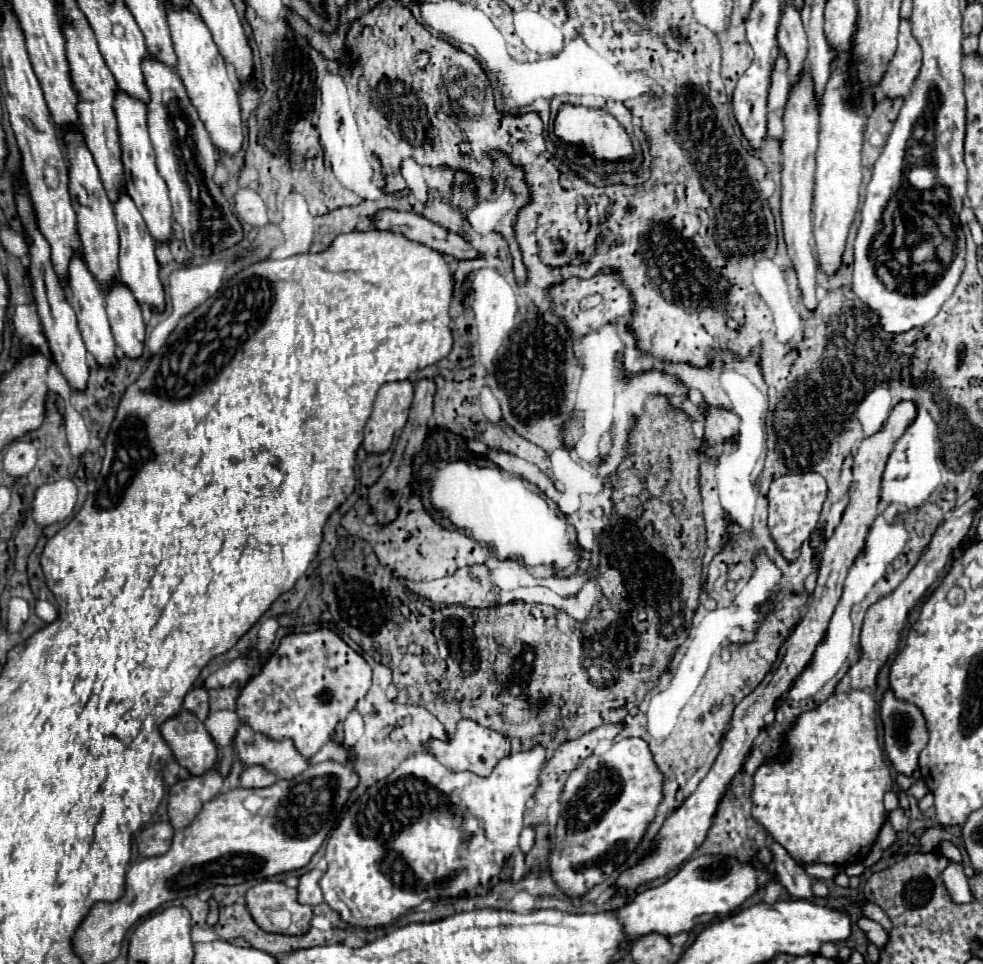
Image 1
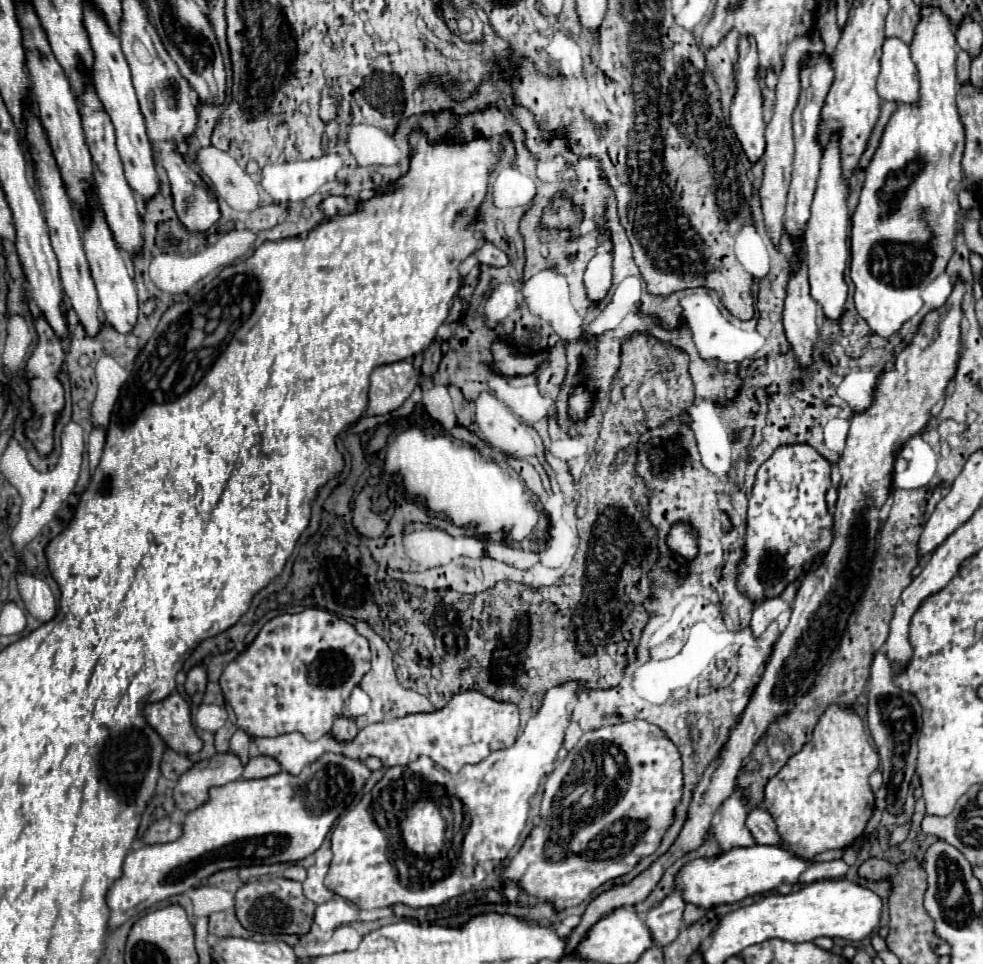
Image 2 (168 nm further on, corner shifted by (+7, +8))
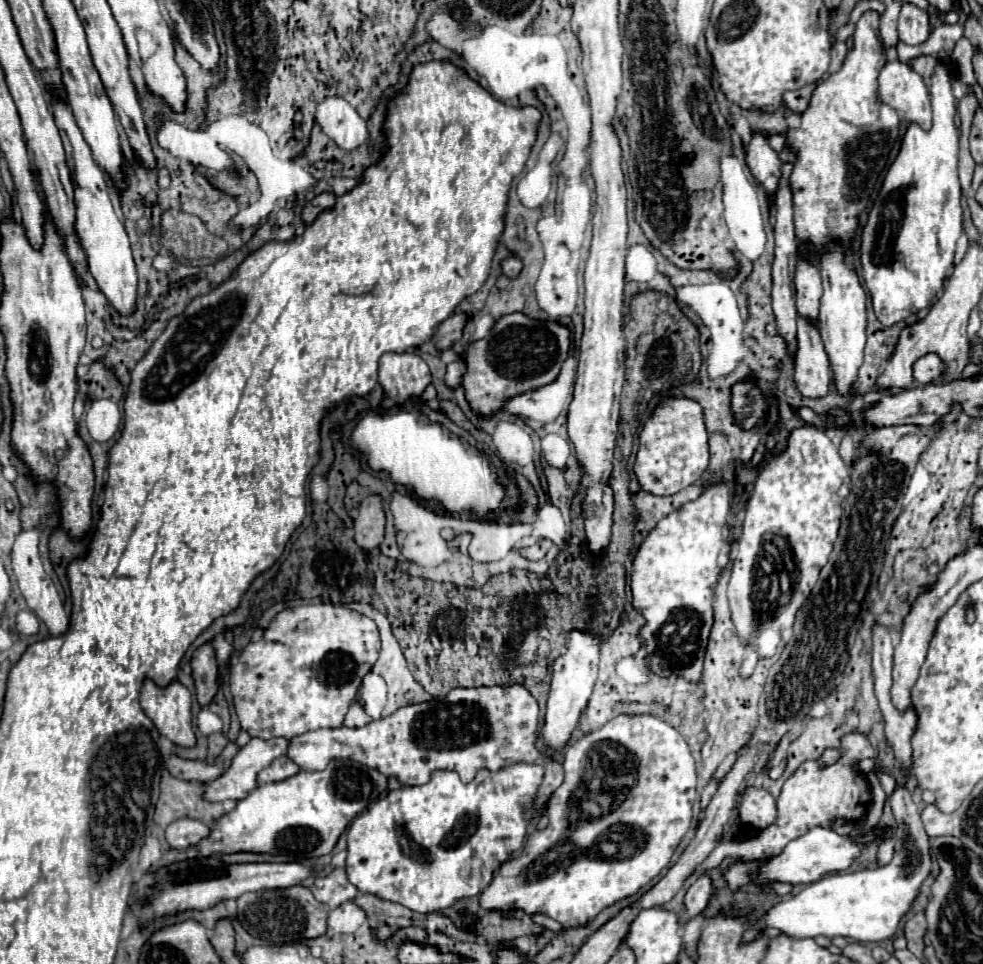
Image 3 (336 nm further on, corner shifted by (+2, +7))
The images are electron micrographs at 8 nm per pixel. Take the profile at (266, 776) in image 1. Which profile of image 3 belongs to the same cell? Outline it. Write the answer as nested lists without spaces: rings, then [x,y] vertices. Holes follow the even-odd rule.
[[[279,756],[277,760],[271,762],[271,766],[267,766],[265,770],[259,772],[259,784],[285,780],[285,778],[289,778],[289,776],[295,776],[299,770],[301,770],[301,768],[297,768],[297,764],[295,764],[289,756]]]

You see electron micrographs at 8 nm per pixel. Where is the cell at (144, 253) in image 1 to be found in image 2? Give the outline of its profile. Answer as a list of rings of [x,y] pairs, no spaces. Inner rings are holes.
[[[90,85],[82,97],[78,97],[80,101],[80,115],[82,115],[82,127],[86,133],[86,143],[90,147],[90,155],[92,155],[92,165],[96,171],[96,197],[100,203],[100,209],[104,211],[106,223],[114,235],[114,241],[118,243],[120,249],[124,249],[130,257],[142,255],[142,219],[138,217],[138,209],[136,209],[136,201],[132,195],[132,189],[126,183],[124,171],[122,171],[122,161],[118,157],[116,145],[114,145],[114,127],[112,121],[108,117],[108,113],[104,111],[100,99],[96,97],[94,87]]]

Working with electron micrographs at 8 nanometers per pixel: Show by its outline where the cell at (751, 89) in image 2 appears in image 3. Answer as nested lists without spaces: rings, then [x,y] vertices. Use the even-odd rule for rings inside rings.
[[[753,132],[753,138],[745,148],[745,154],[751,174],[765,188],[767,196],[773,198],[773,192],[777,190],[777,180],[781,178],[781,160],[777,152],[769,146],[767,136]]]

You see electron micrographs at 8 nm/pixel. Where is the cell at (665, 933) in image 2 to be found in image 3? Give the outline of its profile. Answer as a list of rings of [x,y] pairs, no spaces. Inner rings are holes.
[[[705,874],[701,878],[697,878],[691,888],[687,890],[687,896],[685,896],[685,906],[687,906],[687,912],[683,914],[681,922],[687,922],[689,918],[695,918],[697,914],[701,914],[709,902],[709,896],[711,896],[711,878]]]

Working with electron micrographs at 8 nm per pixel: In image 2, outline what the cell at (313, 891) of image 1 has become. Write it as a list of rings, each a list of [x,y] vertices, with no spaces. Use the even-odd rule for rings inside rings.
[[[312,865],[312,867],[308,867],[308,877],[306,877],[306,881],[302,883],[304,895],[306,895],[310,901],[314,901],[316,905],[332,899],[332,895],[334,895],[334,893],[330,893],[330,891],[324,887],[324,875],[326,875],[326,867],[316,867],[316,865]]]

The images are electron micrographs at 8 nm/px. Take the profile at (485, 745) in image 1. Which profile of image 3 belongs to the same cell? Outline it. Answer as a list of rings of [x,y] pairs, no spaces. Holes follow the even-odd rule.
[[[521,686],[453,688],[443,700],[429,700],[399,708],[391,716],[369,722],[363,728],[311,730],[291,740],[287,756],[303,770],[325,770],[331,760],[355,760],[385,776],[397,778],[403,786],[427,784],[435,770],[453,770],[469,784],[477,770],[499,770],[509,764],[527,762],[545,768],[543,782],[525,820],[535,820],[547,808],[549,796],[563,784],[563,766],[537,748],[539,704]]]

